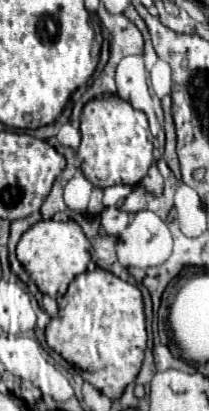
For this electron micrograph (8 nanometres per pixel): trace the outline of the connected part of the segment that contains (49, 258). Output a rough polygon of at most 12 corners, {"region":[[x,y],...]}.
{"region":[[39,221],[17,259],[43,295],[87,269],[91,243],[75,221]]}

